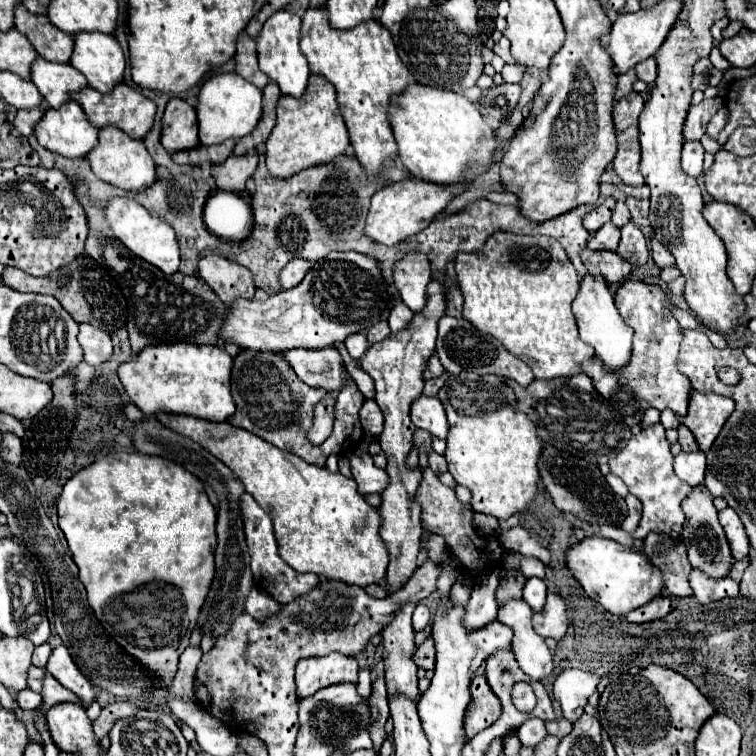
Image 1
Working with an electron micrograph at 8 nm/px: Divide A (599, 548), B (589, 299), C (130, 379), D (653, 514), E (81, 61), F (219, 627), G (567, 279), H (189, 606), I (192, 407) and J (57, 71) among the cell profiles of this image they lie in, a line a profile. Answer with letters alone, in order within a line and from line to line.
A
B
C I
D
E
F
G
H
J

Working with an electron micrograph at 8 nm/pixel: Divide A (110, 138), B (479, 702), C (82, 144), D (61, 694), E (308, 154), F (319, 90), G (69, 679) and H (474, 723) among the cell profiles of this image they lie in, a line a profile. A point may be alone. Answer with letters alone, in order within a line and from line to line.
A
B H
C
D
E F
G

